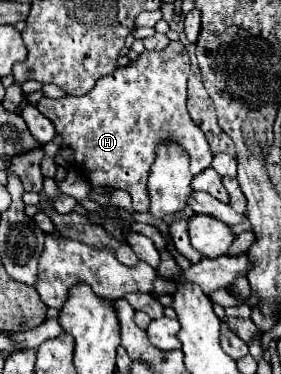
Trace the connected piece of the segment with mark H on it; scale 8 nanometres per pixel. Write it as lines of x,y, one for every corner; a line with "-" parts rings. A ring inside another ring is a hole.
172,41
164,51
160,53
144,51
128,67
118,67
118,71
104,75
102,79
98,79
96,87
82,97
70,97
70,95
62,99
42,97
36,103
36,107
42,115
46,115
52,121
56,133
64,137
64,143
74,149
78,171
82,171
86,179
92,181
94,187
116,187
128,191
132,195
136,212
145,213
149,211
150,204
147,188
148,173
154,163
158,143
168,139
180,143
190,155
190,167
194,175
202,173
212,163
212,151
208,147
208,141
188,115
186,105
188,75
190,75
190,57
180,41

